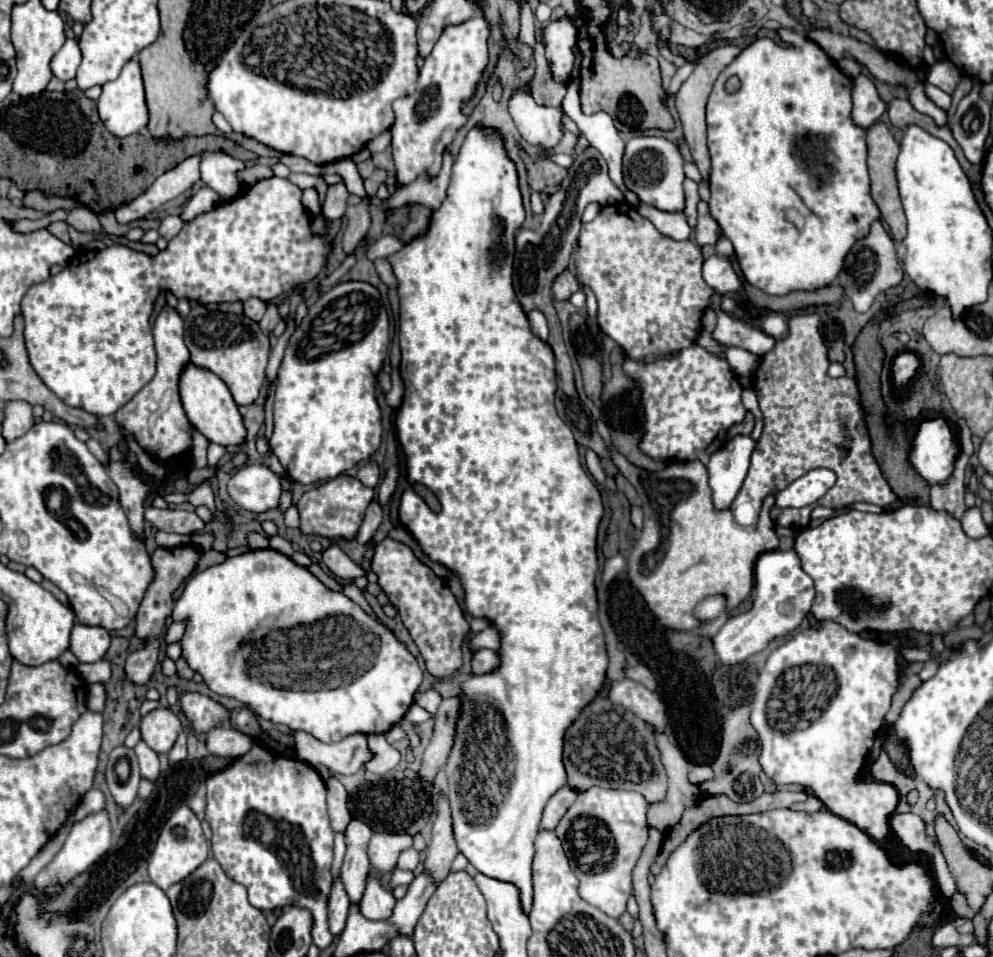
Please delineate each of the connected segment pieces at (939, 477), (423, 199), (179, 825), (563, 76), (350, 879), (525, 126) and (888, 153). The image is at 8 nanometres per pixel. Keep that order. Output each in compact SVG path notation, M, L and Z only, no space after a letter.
M944 418L920 420L908 452L912 468L932 486L944 484L954 472L954 464L960 456L960 444L954 438Z
M450 152L444 154L444 162L442 162L442 170L436 178L418 178L416 182L412 182L410 186L406 186L400 192L394 192L388 198L388 204L384 208L400 208L406 206L408 202L412 204L422 204L430 210L440 208L440 204L446 200L448 196L448 186L450 186L450 176L452 176L452 156Z
M182 804L182 806L168 818L168 822L164 824L164 828L160 830L158 842L156 842L154 852L152 852L150 860L148 860L150 880L152 880L158 888L168 890L172 884L182 882L188 874L192 874L208 856L210 856L210 842L206 840L206 836L204 836L204 832L202 832L200 820L196 818L196 814L194 814L186 804Z
M568 14L546 24L544 48L546 48L546 60L554 82L568 84L576 60L574 56L576 38L578 38L578 30L574 26L574 18Z
M352 818L348 822L348 828L344 832L346 838L346 856L342 864L342 882L346 886L350 902L360 902L364 894L364 882L370 872L370 860L368 860L368 840L372 838L372 828L358 818Z
M520 88L518 94L510 100L510 114L522 134L534 146L540 148L554 148L562 138L562 124L560 124L560 110L538 106L528 88Z
M876 122L866 136L868 142L868 170L870 170L870 182L872 182L872 198L880 208L882 220L888 224L890 234L896 242L900 242L906 236L906 216L902 210L902 202L898 196L898 180L896 180L896 156L900 154L900 144L888 130L884 122Z

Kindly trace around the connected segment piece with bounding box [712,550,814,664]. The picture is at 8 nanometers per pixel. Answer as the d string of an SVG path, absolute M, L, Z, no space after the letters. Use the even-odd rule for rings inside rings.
M794 550L764 552L756 560L754 576L756 584L752 608L746 614L730 618L728 624L724 624L722 630L712 638L716 654L722 664L744 662L748 656L764 650L772 640L786 638L802 624L814 602L814 582L810 580L808 574L802 572L800 560Z

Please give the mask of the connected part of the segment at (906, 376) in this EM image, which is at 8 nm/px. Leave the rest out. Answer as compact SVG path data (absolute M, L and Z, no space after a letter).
M904 350L900 352L896 358L894 358L894 364L892 364L892 380L894 380L894 386L904 390L920 372L920 358L916 352L910 352L910 350Z

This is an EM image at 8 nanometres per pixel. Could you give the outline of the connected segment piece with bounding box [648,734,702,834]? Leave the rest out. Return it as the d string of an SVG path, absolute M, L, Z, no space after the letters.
M656 734L656 742L668 774L668 796L664 802L650 806L648 824L666 834L668 828L674 828L680 822L684 808L688 808L688 804L696 804L696 796L702 792L688 780L688 760L674 744L670 744L668 736Z

